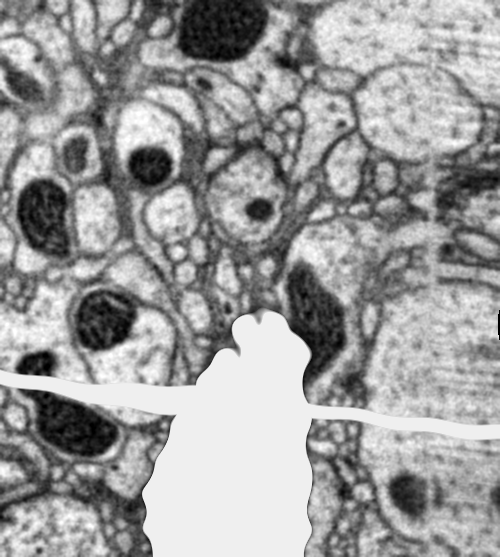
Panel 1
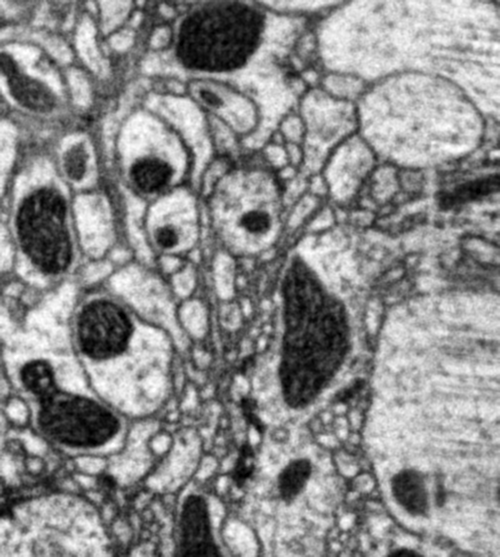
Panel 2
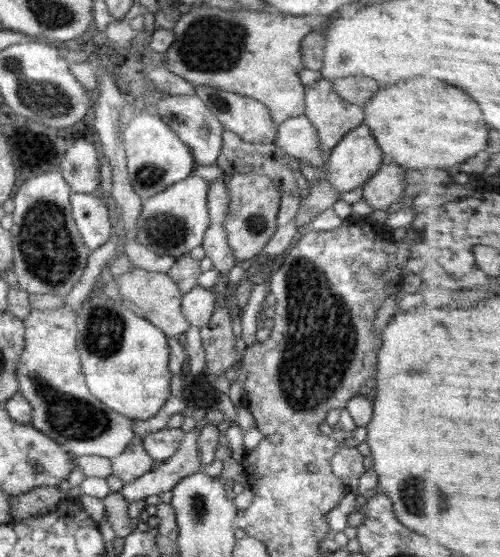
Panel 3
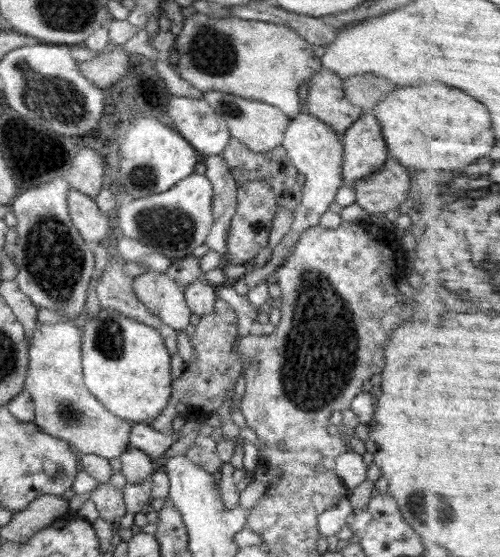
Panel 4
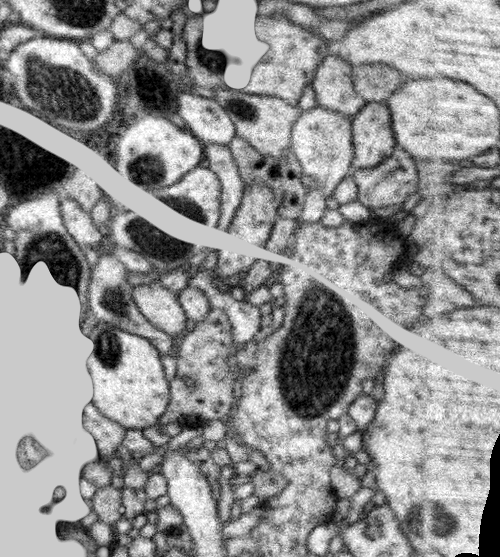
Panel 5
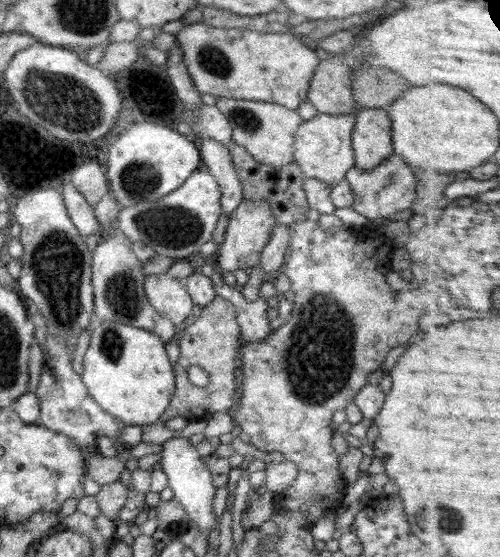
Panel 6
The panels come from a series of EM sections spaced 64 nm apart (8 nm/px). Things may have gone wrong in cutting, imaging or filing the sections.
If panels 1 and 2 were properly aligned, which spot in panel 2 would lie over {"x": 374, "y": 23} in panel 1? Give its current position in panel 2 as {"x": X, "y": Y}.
{"x": 373, "y": 28}

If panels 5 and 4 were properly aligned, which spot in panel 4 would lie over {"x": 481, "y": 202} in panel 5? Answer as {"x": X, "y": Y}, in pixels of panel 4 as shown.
{"x": 474, "y": 214}

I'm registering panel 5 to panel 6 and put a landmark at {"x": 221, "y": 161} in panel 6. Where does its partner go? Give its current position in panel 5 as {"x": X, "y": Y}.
{"x": 224, "y": 156}

